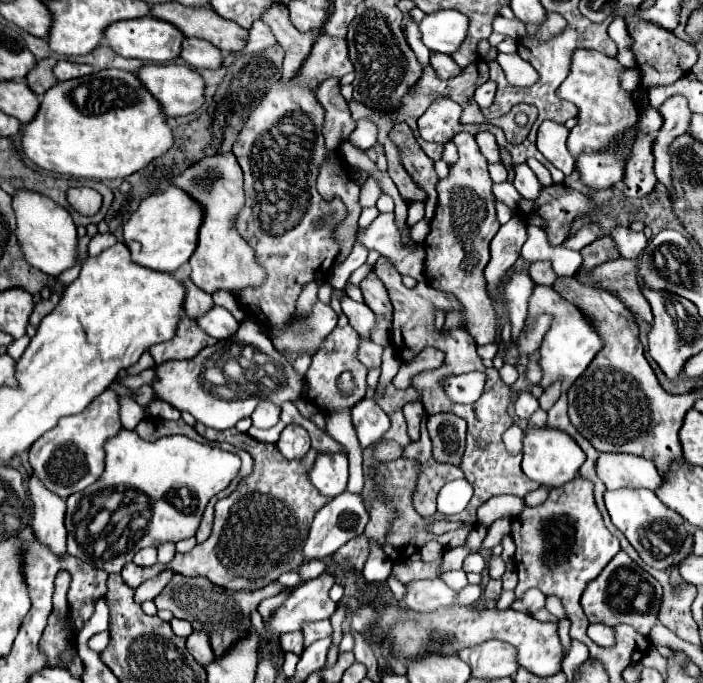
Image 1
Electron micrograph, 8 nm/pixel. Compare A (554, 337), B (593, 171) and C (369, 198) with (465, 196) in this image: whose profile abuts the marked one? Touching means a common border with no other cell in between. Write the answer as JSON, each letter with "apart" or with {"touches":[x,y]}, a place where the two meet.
{"A":"apart","B":"apart","C":"apart"}

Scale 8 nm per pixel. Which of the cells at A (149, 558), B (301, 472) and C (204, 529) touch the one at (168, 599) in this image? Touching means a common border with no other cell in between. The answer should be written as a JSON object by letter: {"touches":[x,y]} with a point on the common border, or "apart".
{"A":"apart","B":{"touches":[221,585]},"C":"apart"}

